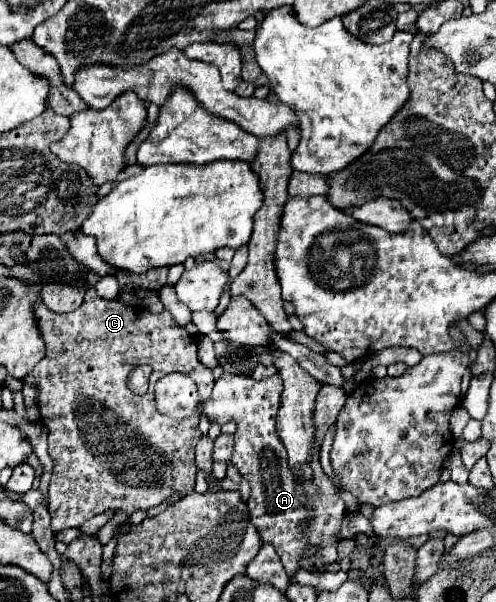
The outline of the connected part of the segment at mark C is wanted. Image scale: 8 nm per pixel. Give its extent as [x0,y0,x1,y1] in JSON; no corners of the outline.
[22,289,214,533]

